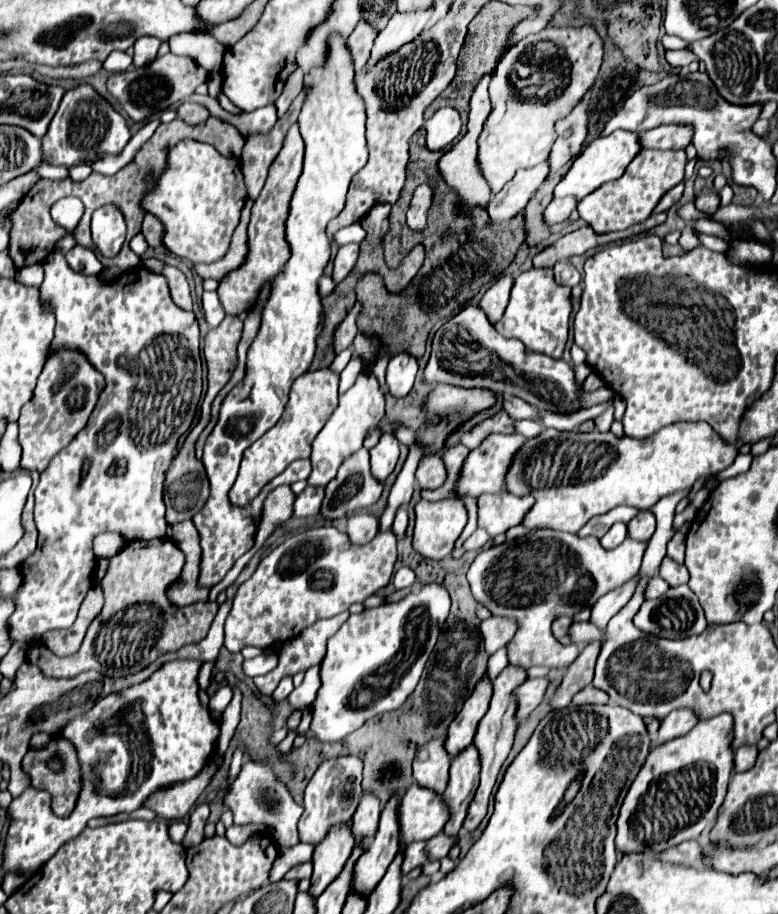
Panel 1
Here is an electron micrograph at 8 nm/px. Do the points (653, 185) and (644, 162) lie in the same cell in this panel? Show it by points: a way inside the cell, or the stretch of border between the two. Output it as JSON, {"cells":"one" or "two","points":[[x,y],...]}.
{"cells":"one","points":[[654,173]]}

